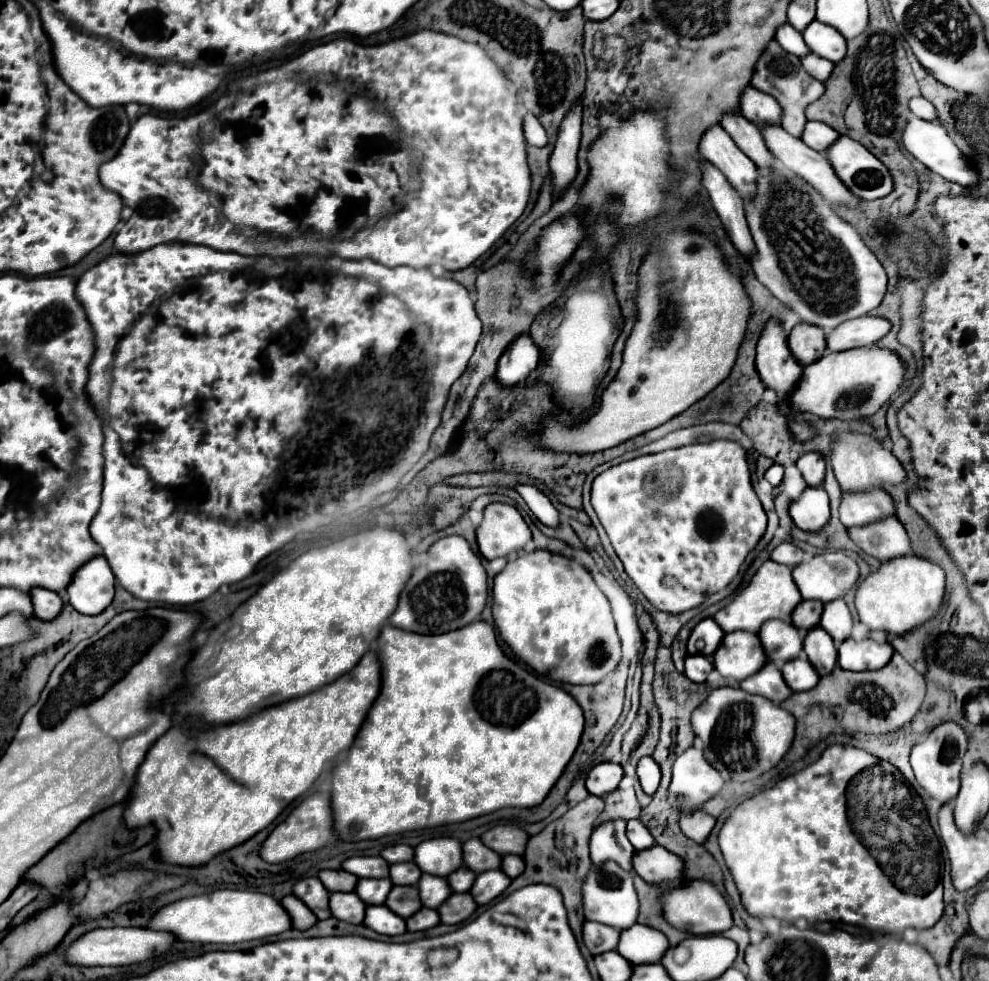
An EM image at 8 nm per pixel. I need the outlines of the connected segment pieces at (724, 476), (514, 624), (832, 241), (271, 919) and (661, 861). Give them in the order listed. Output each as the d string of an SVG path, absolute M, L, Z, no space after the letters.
M731 439L685 445L613 465L595 477L591 505L625 573L657 609L667 613L697 607L709 595L727 587L767 527L767 515L751 483L747 453Z
M537 549L509 561L493 581L493 617L511 651L551 681L593 685L621 661L609 599L585 567L561 553Z
M769 169L765 175L757 177L757 193L749 201L749 211L745 213L755 241L753 271L779 301L799 313L801 321L829 333L839 323L861 317L881 303L887 291L887 273L859 233L829 207L817 189L793 173L791 177L785 177L783 173L785 171L781 169Z
M217 889L209 895L195 895L179 899L155 911L149 919L147 929L161 929L173 933L179 941L199 941L199 943L241 943L251 939L263 939L269 935L283 933L291 929L287 911L271 895L235 889Z
M661 845L635 851L633 871L647 883L681 883L683 879L681 859L675 853L661 849Z

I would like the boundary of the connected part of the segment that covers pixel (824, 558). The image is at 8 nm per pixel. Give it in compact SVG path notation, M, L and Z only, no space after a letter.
M827 551L795 565L791 573L803 599L827 603L843 597L857 583L859 567L843 551Z

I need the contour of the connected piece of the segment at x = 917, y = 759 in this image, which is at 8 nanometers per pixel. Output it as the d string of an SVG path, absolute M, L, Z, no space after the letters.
M945 721L943 725L933 727L927 737L911 749L911 767L915 771L921 787L939 803L947 803L959 793L959 773L961 773L961 757L967 751L967 735L961 725L955 721Z

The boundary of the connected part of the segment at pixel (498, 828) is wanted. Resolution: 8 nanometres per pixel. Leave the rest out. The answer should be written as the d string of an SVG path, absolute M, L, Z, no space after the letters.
M495 825L481 835L481 841L499 855L523 855L529 835L515 825Z

